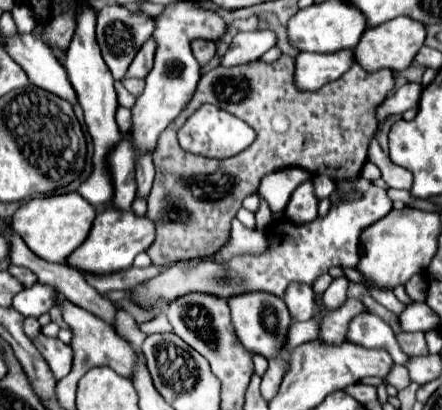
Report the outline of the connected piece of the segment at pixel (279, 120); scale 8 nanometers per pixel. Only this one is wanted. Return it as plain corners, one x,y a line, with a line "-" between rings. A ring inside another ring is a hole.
281,55
275,63
251,61
239,67
215,67
199,79
199,85
193,93
191,103
181,111
181,115
159,135
157,147
153,151
153,163
157,169
155,183
151,195
147,197
147,217
155,223
155,241
147,249
153,265
165,265
169,261
187,261
201,255
215,253
223,243
227,243
231,235
231,221
235,213
241,209
241,203
247,195
259,191
261,179
281,167
303,167
311,175
327,175
335,183
353,181
361,177
361,169
367,161
367,149
371,139
379,129
377,107
385,101
385,97
393,91
395,79
389,69
381,69
375,73
363,71
357,63
339,77
337,81
325,85
321,91
297,91
293,85
293,57
-
203,103
213,103
235,117
251,123
257,137
251,147
229,157
229,159
207,159
193,153
183,151
177,145
177,131
185,123
185,119

